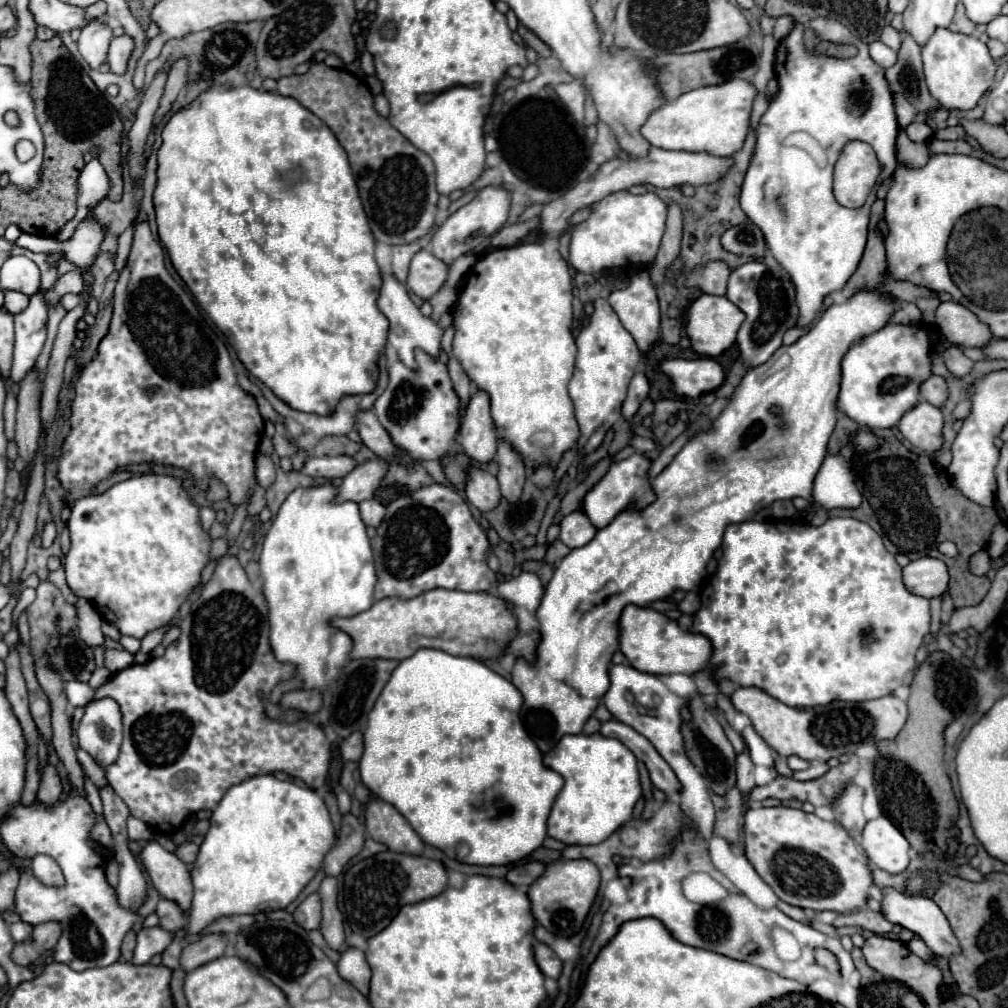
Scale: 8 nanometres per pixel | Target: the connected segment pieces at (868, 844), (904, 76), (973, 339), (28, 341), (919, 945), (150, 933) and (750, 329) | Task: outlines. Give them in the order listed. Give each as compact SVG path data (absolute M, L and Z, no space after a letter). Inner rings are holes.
M885 815L867 821L861 835L861 847L869 861L887 873L903 873L909 865L909 841Z
M903 35L901 51L897 53L897 63L885 71L891 91L903 93L903 97L919 111L919 115L931 115L937 111L935 99L929 95L921 67L921 49L909 37Z
M945 301L937 307L937 327L953 345L983 349L993 339L989 327L955 301Z
M41 293L31 297L31 303L25 311L15 315L15 353L9 379L21 383L25 375L35 367L35 361L45 343L45 325L47 325L47 305Z
M913 939L913 941L909 941L907 945L909 945L909 949L911 949L917 957L921 957L921 959L925 959L925 961L935 963L935 955L929 951L929 947L925 947L925 943L923 943L921 939Z
M151 927L151 929L141 929L137 933L137 947L133 951L133 965L145 965L155 953L163 953L167 945L171 943L173 935L165 931L163 927Z
M749 261L731 271L727 285L727 299L733 301L747 315L737 335L741 357L743 361L747 361L751 369L759 367L781 347L783 333L789 327L795 327L797 321L795 287L789 275L781 267L767 269L767 265L761 261Z

